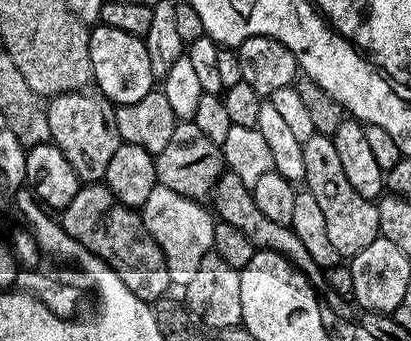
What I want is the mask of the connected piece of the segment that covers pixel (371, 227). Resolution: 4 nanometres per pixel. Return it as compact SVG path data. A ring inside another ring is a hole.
M311 136L303 141L303 153L305 154L305 188L317 198L325 217L329 238L337 249L341 258L356 256L369 242L380 239L379 223L377 222L378 203L373 200L361 198L357 190L345 178L345 169L341 161L337 159L337 146L330 136Z

